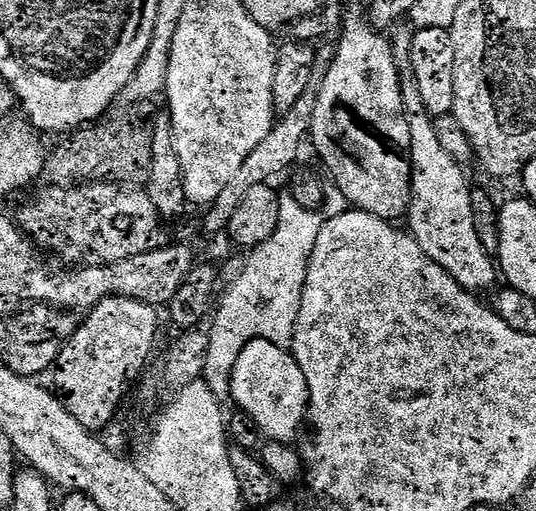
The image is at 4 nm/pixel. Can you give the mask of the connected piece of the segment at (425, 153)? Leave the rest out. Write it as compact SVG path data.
M399 24L389 34L391 51L403 84L403 106L407 109L411 137L411 203L407 206L405 222L411 225L409 233L417 244L438 266L445 268L445 272L449 272L457 284L461 284L464 290L480 292L494 284L497 266L492 255L481 248L481 240L477 240L471 207L472 187L467 186L464 167L453 156L449 156L437 140L435 119L427 113L421 94L417 92L415 78L411 75L412 33L410 25Z

